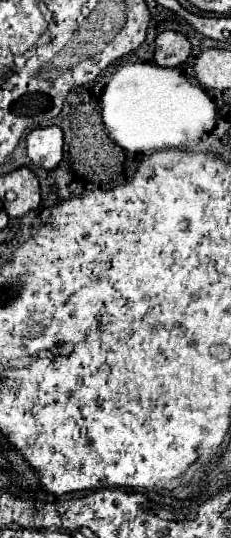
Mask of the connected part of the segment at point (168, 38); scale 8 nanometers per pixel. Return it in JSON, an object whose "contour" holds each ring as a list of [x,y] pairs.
{"contour":[[[165,30],[155,38],[155,64],[157,66],[167,66],[167,68],[179,66],[189,58],[189,54],[191,54],[191,44],[179,32]]]}

